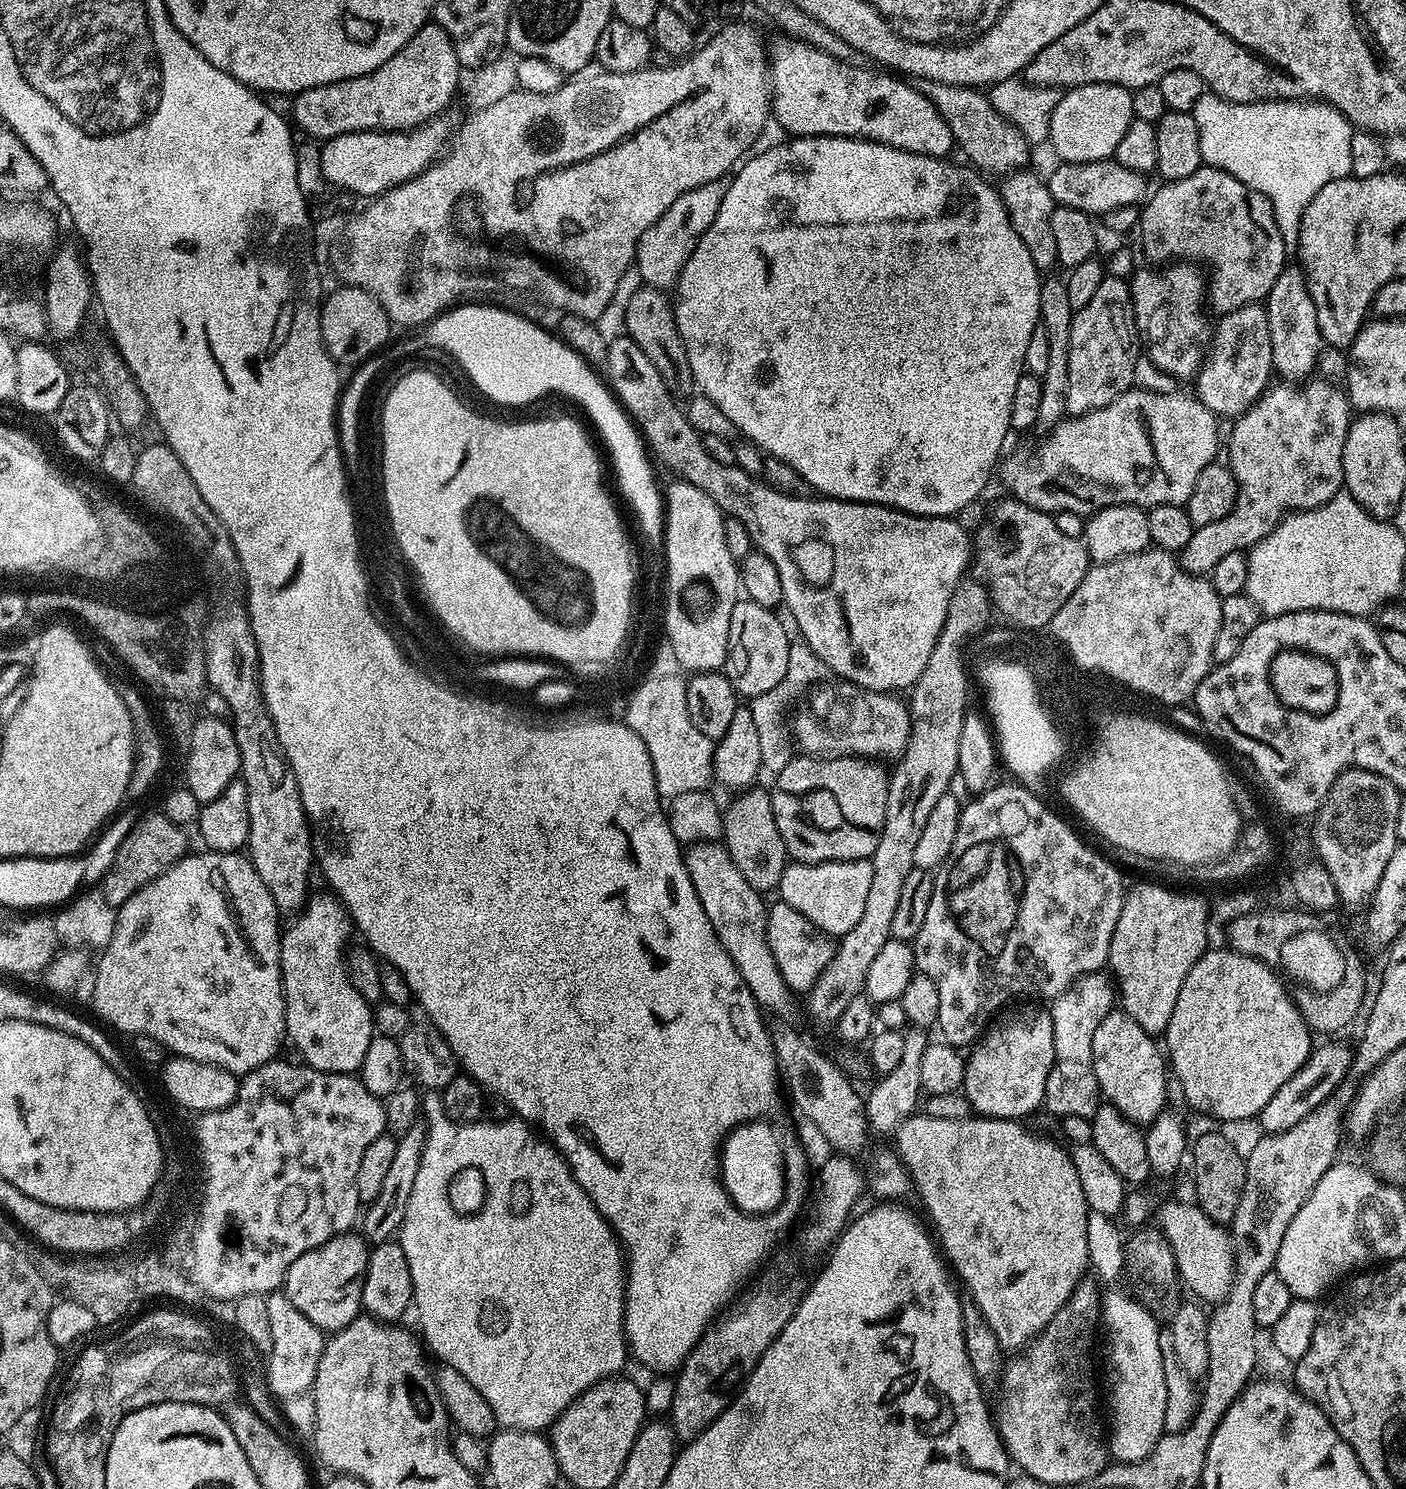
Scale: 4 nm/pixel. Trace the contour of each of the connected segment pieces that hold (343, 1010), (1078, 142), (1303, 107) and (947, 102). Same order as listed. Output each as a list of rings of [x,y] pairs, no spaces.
[[[309,895],[308,903],[291,917],[292,925],[283,929],[280,937],[280,973],[284,983],[284,1031],[287,1039],[301,1052],[303,1063],[323,1072],[359,1073],[362,1058],[370,1047],[374,1035],[373,1005],[354,986],[348,977],[346,949],[348,935],[353,935],[354,925],[344,905],[335,895]]]
[[[1080,84],[1061,95],[1050,118],[1048,140],[1065,164],[1098,162],[1115,157],[1122,134],[1133,122],[1132,92],[1117,84]]]
[[[1206,90],[1191,113],[1198,126],[1204,164],[1238,178],[1270,202],[1285,249],[1299,245],[1302,214],[1310,206],[1310,198],[1326,182],[1352,175],[1350,138],[1354,126],[1333,104],[1322,100],[1230,102]]]
[[[914,78],[912,85],[924,96],[928,96],[934,106],[942,114],[950,127],[953,143],[975,169],[997,176],[1005,176],[1010,172],[1027,167],[1031,145],[1024,135],[1008,119],[1002,118],[988,100],[987,95],[977,88],[954,86],[948,83],[934,82],[932,79]]]

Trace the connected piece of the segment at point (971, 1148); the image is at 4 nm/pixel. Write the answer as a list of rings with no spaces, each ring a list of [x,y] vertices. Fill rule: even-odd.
[[[913,1114],[905,1118],[902,1126],[894,1133],[894,1151],[912,1175],[915,1195],[920,1195],[920,1200],[924,1203],[933,1226],[936,1227],[935,1235],[947,1263],[954,1269],[955,1275],[957,1272],[964,1279],[964,1284],[972,1295],[969,1296],[971,1303],[978,1306],[982,1318],[986,1320],[990,1330],[998,1338],[1001,1349],[1004,1350],[1020,1350],[1031,1344],[1054,1318],[1054,1314],[1058,1314],[1058,1310],[1064,1308],[1090,1268],[1086,1246],[1086,1218],[1090,1209],[1082,1194],[1082,1182],[1078,1182],[1078,1170],[1074,1170],[1071,1151],[1067,1147],[1063,1148],[1058,1141],[1051,1140],[1051,1135],[1041,1134],[1031,1127],[1023,1128],[1022,1125],[1020,1120],[996,1120],[992,1116],[979,1114],[970,1114],[966,1118],[934,1118],[927,1114]]]

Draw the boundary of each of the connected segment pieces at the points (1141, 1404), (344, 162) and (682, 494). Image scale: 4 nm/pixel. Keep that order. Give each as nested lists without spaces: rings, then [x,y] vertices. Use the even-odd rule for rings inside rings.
[[[1127,1291],[1107,1292],[1102,1296],[1102,1324],[1108,1327],[1108,1416],[1106,1412],[1106,1443],[1111,1459],[1121,1464],[1133,1464],[1150,1454],[1154,1446],[1164,1435],[1164,1423],[1166,1422],[1166,1370],[1164,1369],[1164,1355],[1160,1345],[1162,1328],[1158,1321]]]
[[[444,118],[429,120],[411,132],[347,132],[320,144],[322,174],[326,174],[333,188],[343,190],[353,197],[383,196],[396,185],[415,180],[435,164],[449,140],[450,128],[448,132]]]
[[[675,482],[666,488],[664,559],[666,582],[671,587],[671,607],[666,623],[674,642],[673,657],[689,673],[723,669],[728,653],[730,614],[741,595],[738,561],[726,550],[723,512],[702,490]]]

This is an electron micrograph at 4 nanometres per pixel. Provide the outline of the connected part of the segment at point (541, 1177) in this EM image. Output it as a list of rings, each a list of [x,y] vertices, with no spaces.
[[[428,1094],[423,1097],[422,1116],[426,1121],[426,1127],[428,1129],[428,1133],[426,1134],[426,1146],[422,1150],[422,1163],[418,1166],[418,1174],[414,1177],[414,1186],[410,1190],[410,1202],[406,1202],[406,1214],[404,1215],[404,1220],[400,1224],[400,1231],[398,1233],[398,1242],[402,1246],[402,1251],[406,1253],[407,1264],[410,1265],[412,1303],[414,1305],[414,1316],[416,1312],[416,1320],[420,1323],[420,1328],[418,1327],[419,1335],[422,1337],[427,1351],[436,1354],[438,1358],[437,1361],[454,1366],[454,1370],[458,1370],[458,1374],[462,1374],[462,1378],[466,1378],[466,1382],[470,1382],[470,1386],[474,1386],[474,1390],[478,1390],[478,1394],[482,1394],[482,1398],[486,1398],[490,1410],[494,1410],[494,1418],[501,1429],[517,1428],[523,1432],[543,1433],[545,1430],[551,1429],[552,1423],[555,1422],[556,1419],[558,1419],[559,1416],[583,1394],[583,1392],[591,1390],[599,1380],[606,1380],[615,1377],[617,1374],[623,1373],[620,1371],[623,1370],[624,1363],[630,1360],[628,1340],[624,1336],[624,1295],[626,1294],[626,1286],[628,1285],[624,1249],[621,1248],[620,1241],[617,1240],[616,1233],[612,1230],[612,1225],[609,1224],[606,1217],[598,1210],[598,1206],[594,1206],[594,1202],[588,1197],[586,1190],[582,1190],[582,1186],[574,1178],[574,1174],[563,1156],[552,1147],[551,1143],[549,1143],[533,1125],[519,1118],[509,1118],[507,1120],[499,1120],[498,1122],[461,1124],[458,1120],[450,1119],[444,1109],[443,1099],[436,1094]]]

